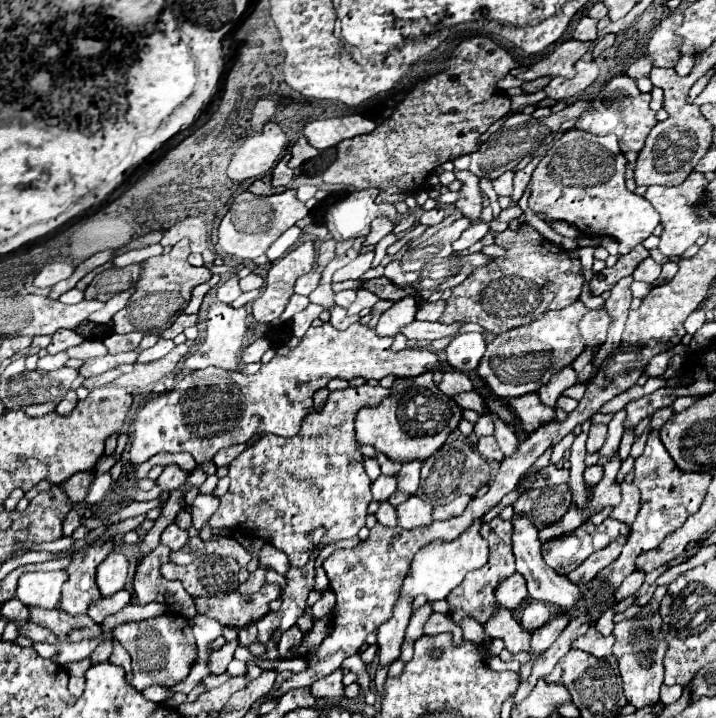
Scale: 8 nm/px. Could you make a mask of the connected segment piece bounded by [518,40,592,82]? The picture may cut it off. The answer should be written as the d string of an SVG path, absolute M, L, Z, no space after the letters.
M566 40L562 44L556 44L548 56L530 66L526 72L518 74L518 78L524 82L536 80L540 76L572 78L576 60L580 60L590 50L590 46L592 46L590 42L578 42L578 40Z

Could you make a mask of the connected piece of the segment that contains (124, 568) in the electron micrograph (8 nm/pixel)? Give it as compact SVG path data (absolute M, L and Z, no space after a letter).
M120 550L108 554L96 568L96 584L102 596L112 596L122 590L128 576L128 560Z

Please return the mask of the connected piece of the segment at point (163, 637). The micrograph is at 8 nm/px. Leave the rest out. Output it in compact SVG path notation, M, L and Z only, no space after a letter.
M164 614L158 618L150 618L142 624L138 624L138 622L122 624L112 634L132 656L132 680L130 680L130 684L138 692L142 692L150 686L170 688L170 686L182 682L188 676L188 672L198 656L190 622L184 616Z

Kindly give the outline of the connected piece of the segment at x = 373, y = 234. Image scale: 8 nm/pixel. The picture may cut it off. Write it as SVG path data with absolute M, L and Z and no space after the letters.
M376 218L374 222L372 222L372 230L370 230L370 234L366 236L366 240L364 240L364 244L366 246L376 246L386 234L390 234L392 230L394 230L394 222L390 220L390 218Z

